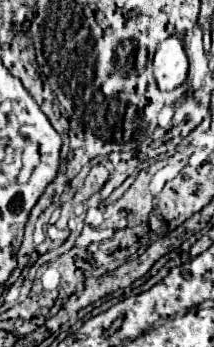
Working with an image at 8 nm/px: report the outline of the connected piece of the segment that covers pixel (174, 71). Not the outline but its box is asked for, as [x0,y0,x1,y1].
[154,37,188,91]

